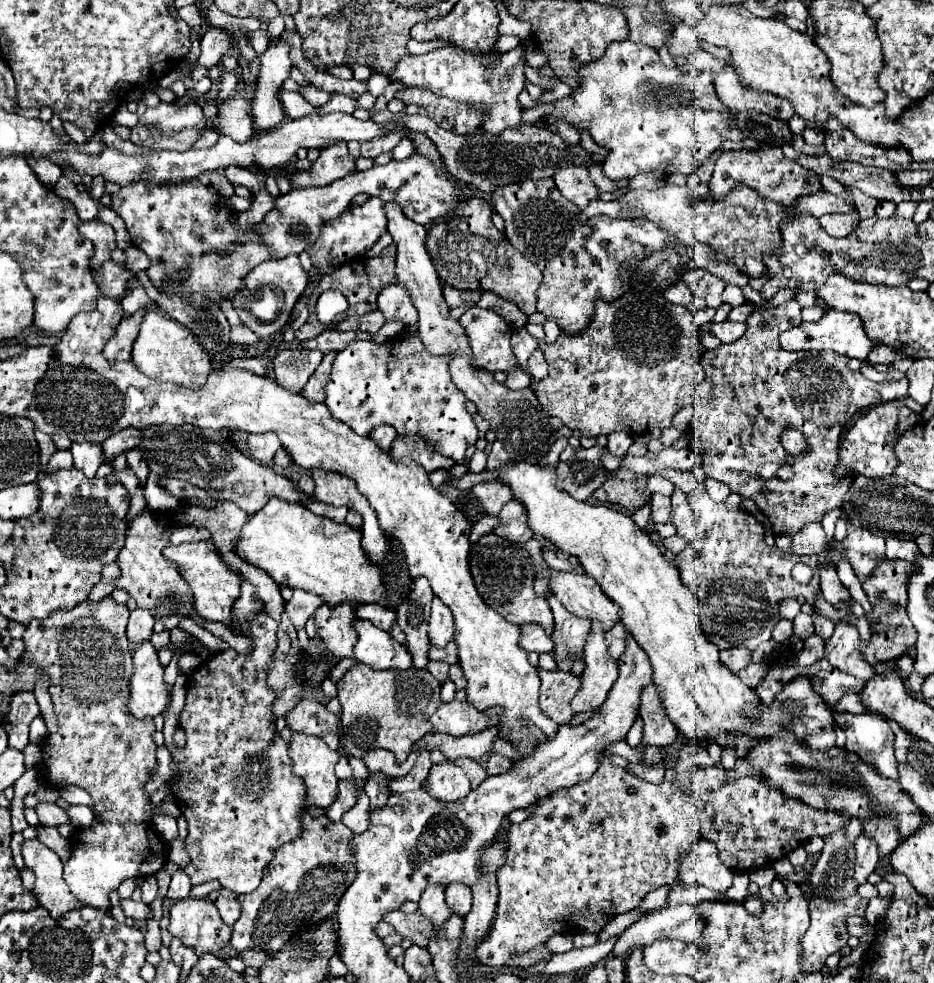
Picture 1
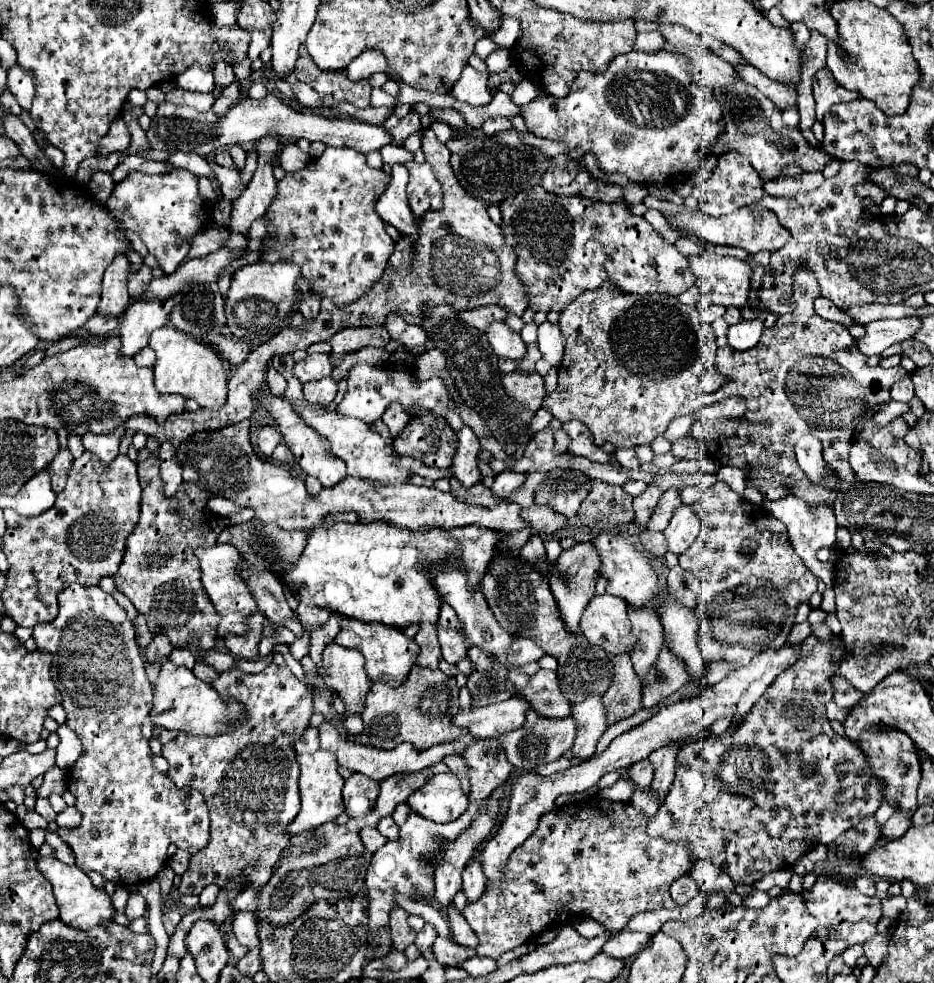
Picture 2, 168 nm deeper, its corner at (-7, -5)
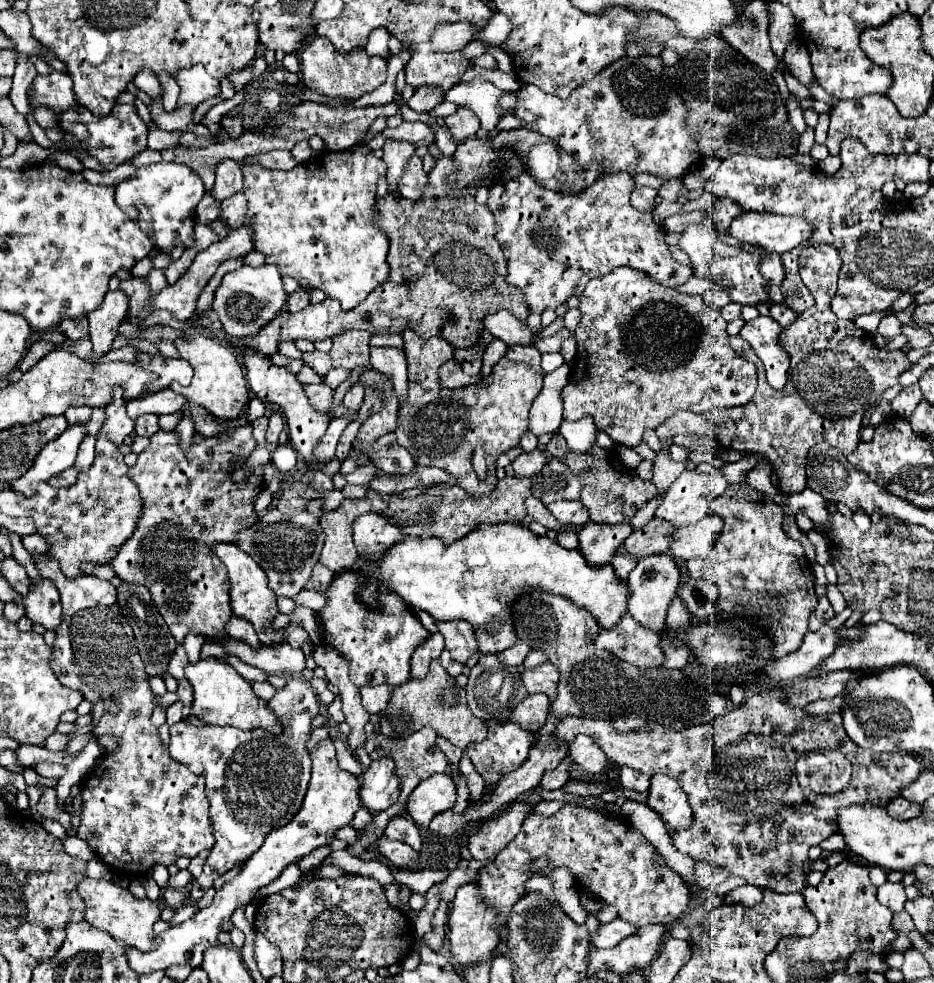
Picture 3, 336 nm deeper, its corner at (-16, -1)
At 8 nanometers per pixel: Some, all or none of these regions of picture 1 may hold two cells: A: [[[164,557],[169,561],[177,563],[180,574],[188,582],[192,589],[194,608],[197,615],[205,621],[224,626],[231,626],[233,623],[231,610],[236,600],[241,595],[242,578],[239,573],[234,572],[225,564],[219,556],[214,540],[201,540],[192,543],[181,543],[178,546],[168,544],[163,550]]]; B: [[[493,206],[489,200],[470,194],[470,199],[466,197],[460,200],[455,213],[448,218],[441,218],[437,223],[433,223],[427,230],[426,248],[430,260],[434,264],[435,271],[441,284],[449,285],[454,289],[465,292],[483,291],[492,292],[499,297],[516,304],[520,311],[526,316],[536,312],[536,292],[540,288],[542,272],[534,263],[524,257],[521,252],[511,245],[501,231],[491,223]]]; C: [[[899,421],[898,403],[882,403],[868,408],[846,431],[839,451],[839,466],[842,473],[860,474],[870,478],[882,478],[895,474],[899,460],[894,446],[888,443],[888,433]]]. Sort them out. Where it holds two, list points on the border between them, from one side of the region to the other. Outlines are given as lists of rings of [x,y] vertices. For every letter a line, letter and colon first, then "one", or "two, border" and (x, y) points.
A: one
B: one
C: one

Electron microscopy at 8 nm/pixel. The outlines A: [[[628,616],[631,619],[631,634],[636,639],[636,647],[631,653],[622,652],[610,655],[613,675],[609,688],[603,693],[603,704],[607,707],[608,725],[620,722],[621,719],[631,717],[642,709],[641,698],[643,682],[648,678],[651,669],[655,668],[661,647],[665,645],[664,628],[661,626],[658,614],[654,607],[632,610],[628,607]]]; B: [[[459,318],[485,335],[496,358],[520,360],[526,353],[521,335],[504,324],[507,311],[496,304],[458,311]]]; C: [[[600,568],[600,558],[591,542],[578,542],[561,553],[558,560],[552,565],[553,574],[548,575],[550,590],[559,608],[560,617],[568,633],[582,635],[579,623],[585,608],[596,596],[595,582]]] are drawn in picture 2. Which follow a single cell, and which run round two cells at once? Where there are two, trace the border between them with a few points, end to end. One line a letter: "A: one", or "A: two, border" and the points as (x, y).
A: two, border (630, 653), (629, 658), (634, 672), (642, 682)
B: two, border (503, 321), (493, 321), (483, 333)
C: one

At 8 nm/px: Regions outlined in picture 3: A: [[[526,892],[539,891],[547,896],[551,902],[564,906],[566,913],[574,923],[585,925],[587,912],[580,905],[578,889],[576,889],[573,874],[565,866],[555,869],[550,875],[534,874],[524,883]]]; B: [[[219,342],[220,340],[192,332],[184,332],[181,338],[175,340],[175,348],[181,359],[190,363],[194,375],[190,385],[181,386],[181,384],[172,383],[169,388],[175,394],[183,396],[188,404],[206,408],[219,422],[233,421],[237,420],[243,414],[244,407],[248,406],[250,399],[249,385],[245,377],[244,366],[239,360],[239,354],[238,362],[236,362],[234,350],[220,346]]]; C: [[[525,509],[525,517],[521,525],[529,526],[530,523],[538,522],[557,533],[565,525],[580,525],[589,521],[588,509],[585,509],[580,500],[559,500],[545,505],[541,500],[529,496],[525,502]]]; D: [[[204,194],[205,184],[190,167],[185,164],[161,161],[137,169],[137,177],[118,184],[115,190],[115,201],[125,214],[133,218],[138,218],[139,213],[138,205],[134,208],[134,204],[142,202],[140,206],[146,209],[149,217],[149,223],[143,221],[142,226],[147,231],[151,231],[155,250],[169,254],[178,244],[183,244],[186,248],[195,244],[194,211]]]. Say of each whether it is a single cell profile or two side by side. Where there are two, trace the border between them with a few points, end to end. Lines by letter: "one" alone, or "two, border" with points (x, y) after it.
A: two, border (547, 876), (553, 889), (557, 901)
B: one
C: two, border (547, 505), (551, 515), (564, 525)
D: one

